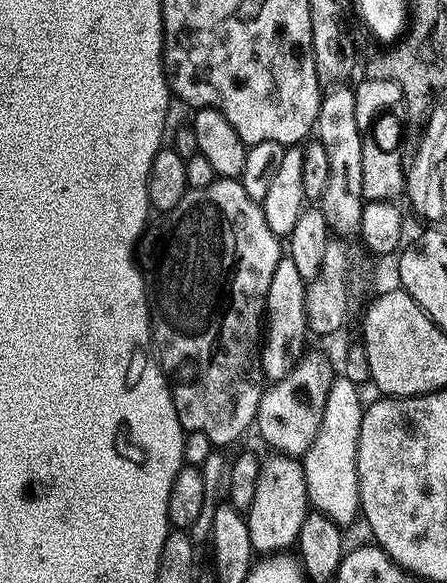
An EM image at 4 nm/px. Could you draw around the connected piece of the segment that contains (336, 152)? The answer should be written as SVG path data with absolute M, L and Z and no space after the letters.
M334 87L330 89L333 91L322 97L315 129L317 140L323 143L329 157L328 181L317 205L325 217L328 231L339 238L354 237L358 233L365 201L361 188L361 148L364 137L357 124L355 93L350 87L345 87Z

